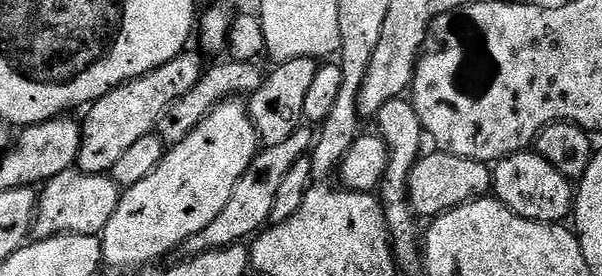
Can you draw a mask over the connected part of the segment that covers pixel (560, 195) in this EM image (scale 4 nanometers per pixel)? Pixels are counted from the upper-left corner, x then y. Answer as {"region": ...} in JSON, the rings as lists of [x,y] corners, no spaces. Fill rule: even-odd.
{"region":[[[533,150],[518,151],[507,159],[500,159],[492,167],[494,173],[493,198],[502,203],[514,215],[533,223],[562,223],[571,214],[575,188],[544,157]]]}

